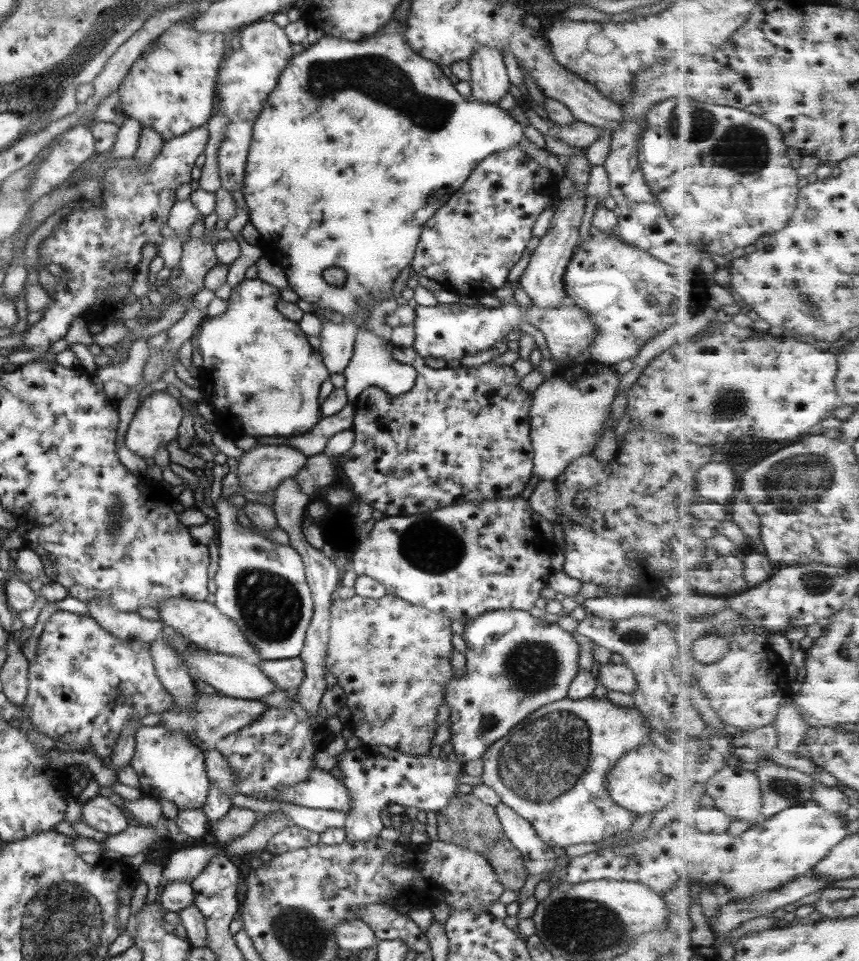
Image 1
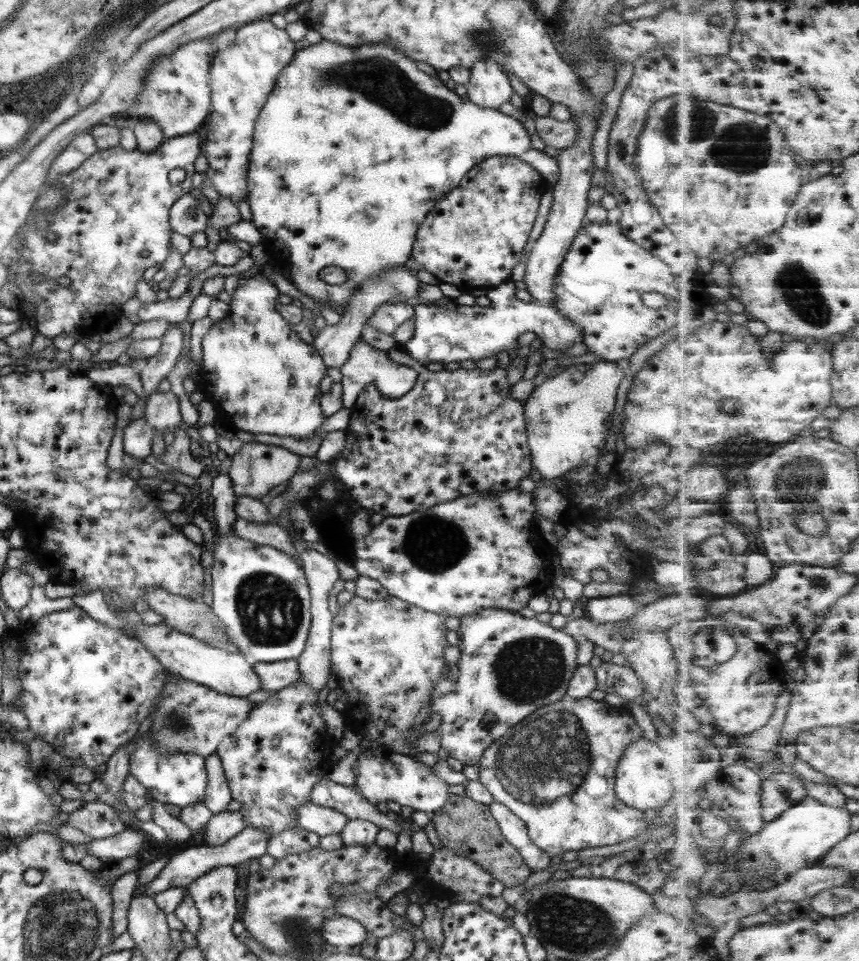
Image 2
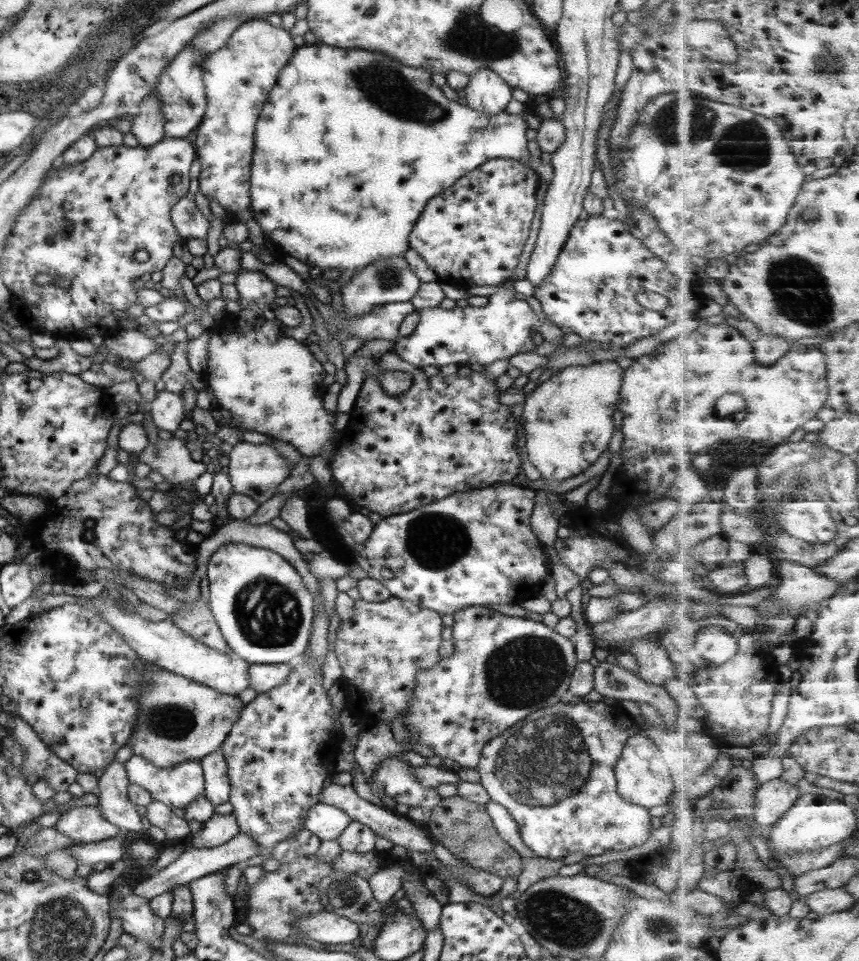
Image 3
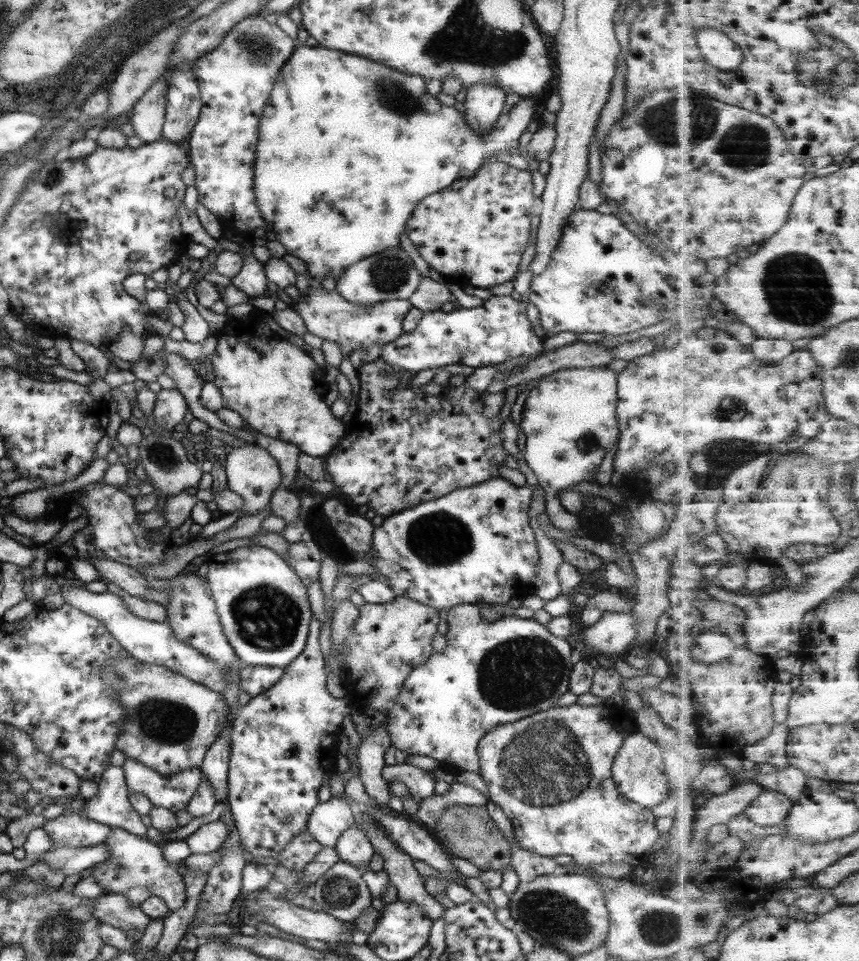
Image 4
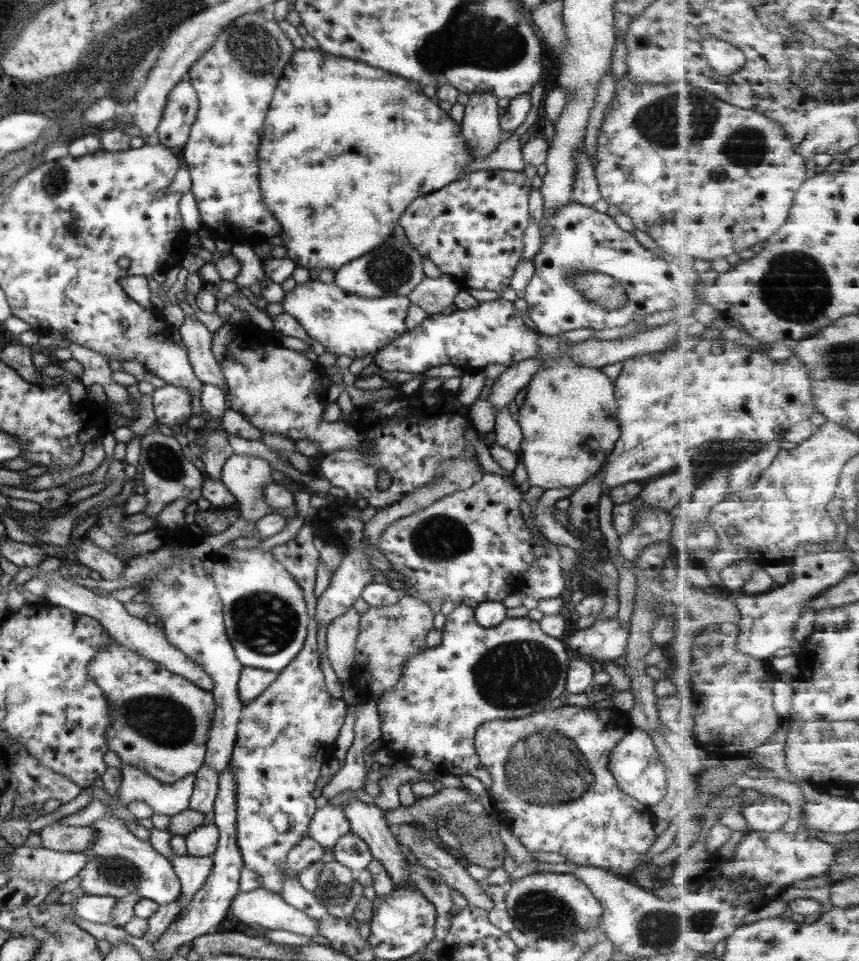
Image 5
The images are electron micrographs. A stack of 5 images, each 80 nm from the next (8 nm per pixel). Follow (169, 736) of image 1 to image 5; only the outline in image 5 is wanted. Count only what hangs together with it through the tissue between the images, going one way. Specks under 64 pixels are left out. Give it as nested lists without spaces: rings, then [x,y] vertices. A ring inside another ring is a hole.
[[[130,764],[121,765],[118,800],[125,807],[132,800],[143,800],[154,813],[174,814],[188,809],[194,775],[188,774],[173,784],[161,784]]]

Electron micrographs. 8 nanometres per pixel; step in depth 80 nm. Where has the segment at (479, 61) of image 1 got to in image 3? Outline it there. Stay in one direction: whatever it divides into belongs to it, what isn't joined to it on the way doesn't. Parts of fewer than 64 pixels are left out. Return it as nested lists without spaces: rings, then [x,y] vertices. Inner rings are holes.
[[[480,68],[465,85],[463,99],[481,116],[495,116],[511,100],[511,91],[492,70]]]

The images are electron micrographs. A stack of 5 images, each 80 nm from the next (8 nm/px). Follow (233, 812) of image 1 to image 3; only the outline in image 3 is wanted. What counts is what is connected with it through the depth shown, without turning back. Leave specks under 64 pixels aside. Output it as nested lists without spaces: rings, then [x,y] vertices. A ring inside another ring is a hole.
[[[232,813],[226,815],[214,814],[199,826],[199,830],[192,835],[192,848],[211,848],[227,842],[233,838],[239,829]]]

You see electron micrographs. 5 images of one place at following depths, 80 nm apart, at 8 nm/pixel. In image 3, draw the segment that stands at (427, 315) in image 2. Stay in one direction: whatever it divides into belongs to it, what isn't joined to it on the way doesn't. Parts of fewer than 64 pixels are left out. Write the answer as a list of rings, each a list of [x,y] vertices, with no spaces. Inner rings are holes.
[[[499,289],[495,293],[487,296],[487,304],[485,306],[466,306],[452,309],[435,308],[420,308],[417,310],[419,314],[418,323],[413,329],[413,332],[406,337],[397,337],[394,340],[392,349],[395,356],[398,356],[403,362],[407,362],[413,368],[422,369],[424,366],[447,366],[447,364],[456,364],[458,366],[468,365],[472,362],[477,364],[488,365],[495,360],[508,360],[515,354],[521,354],[535,350],[531,337],[533,333],[538,332],[543,340],[552,341],[562,336],[563,329],[557,328],[551,324],[549,320],[545,320],[543,312],[538,314],[531,312],[531,308],[524,300],[515,299],[514,291],[506,291]]]

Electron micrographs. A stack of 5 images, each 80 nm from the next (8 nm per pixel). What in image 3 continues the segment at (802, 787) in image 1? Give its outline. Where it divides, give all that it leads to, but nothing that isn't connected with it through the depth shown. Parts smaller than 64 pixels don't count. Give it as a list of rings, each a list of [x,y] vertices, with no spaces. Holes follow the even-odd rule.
[[[784,778],[762,784],[755,795],[755,820],[763,828],[768,830],[774,826],[783,815],[796,803],[803,794],[798,786],[788,786]]]

